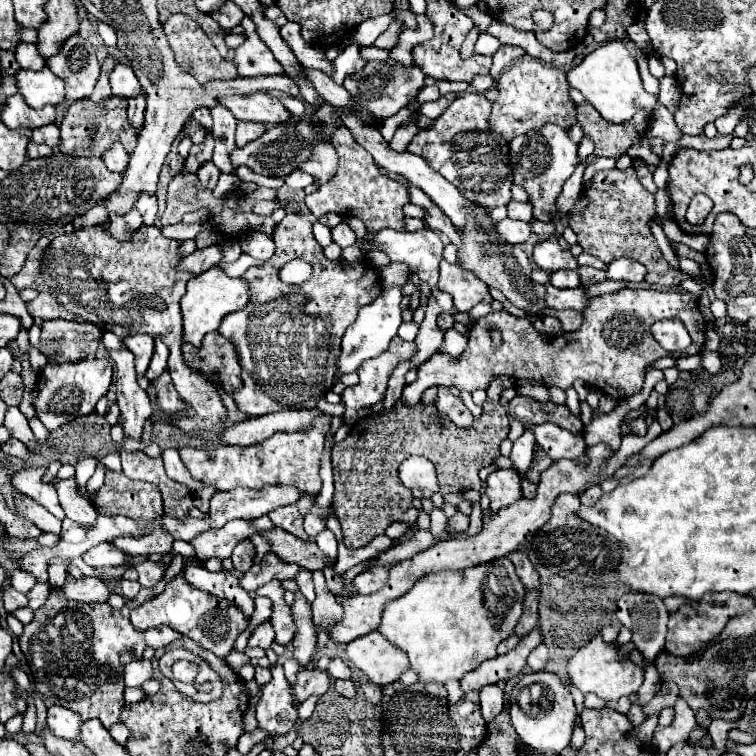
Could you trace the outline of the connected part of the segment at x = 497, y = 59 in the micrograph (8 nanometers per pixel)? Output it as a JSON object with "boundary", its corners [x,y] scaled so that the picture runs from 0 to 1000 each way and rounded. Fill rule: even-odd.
{"boundary":[[[661,61],[661,63],[656,66],[656,71],[653,71],[653,87],[651,87],[648,98],[651,98],[653,103],[659,103],[661,95],[664,95],[669,87],[675,87],[685,74],[688,74],[688,77],[696,74],[696,66],[693,66],[693,63],[683,63],[683,61]]]}

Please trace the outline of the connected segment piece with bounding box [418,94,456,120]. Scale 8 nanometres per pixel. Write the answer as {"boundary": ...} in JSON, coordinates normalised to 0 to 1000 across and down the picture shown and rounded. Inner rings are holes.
{"boundary":[[[585,124],[579,132],[574,132],[574,135],[563,135],[563,138],[553,140],[553,151],[577,159],[577,156],[579,156],[579,153],[582,153],[598,135],[601,135],[601,130],[603,130],[603,124]]]}

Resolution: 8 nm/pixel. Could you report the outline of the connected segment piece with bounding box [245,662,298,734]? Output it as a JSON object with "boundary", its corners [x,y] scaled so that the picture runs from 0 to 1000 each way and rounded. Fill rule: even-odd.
{"boundary":[[[368,876],[357,886],[360,899],[354,905],[345,910],[333,899],[324,903],[324,911],[331,933],[339,937],[341,960],[349,963],[354,971],[378,971],[386,966],[394,942],[386,934],[386,918],[373,878]]]}

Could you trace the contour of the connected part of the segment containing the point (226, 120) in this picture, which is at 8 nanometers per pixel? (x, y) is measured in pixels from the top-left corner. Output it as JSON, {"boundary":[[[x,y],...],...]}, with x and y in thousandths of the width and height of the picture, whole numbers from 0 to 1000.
{"boundary":[[[286,140],[278,146],[280,156],[283,156],[283,167],[280,167],[280,180],[286,185],[286,196],[283,196],[283,206],[280,214],[288,220],[292,229],[306,230],[310,222],[306,217],[302,204],[304,198],[312,196],[310,190],[310,172],[312,172],[312,156],[307,153],[307,148],[299,140]]]}

